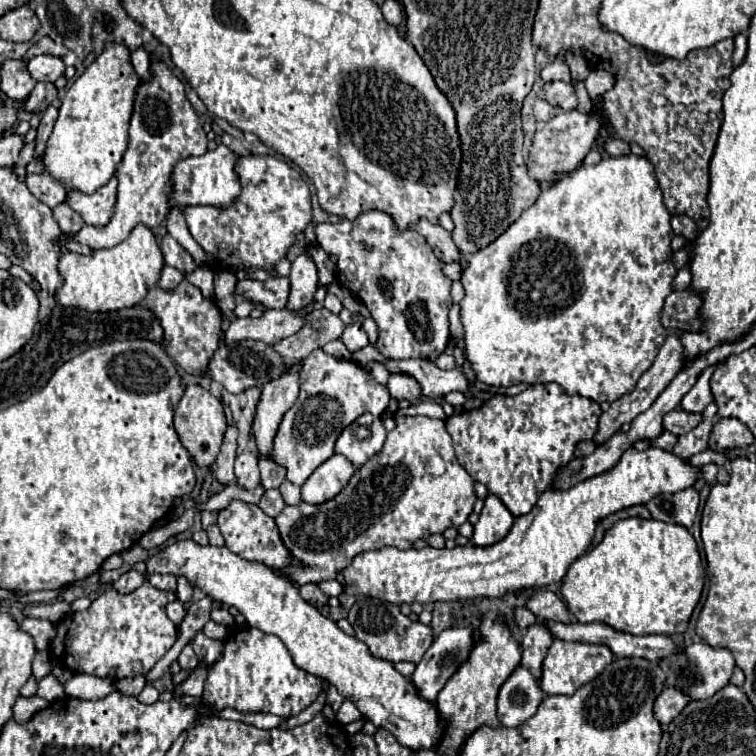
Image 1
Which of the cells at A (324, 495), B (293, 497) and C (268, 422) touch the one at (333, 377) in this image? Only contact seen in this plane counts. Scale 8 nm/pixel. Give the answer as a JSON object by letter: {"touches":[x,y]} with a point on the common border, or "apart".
{"A":{"touches":[316,468]},"B":{"touches":[292,482]},"C":{"touches":[288,409]}}

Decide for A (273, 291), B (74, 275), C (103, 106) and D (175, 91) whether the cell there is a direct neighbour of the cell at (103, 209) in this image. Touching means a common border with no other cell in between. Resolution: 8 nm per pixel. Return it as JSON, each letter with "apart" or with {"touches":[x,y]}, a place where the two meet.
{"A":"apart","B":"apart","C":{"touches":[95,190]},"D":{"touches":[113,208]}}

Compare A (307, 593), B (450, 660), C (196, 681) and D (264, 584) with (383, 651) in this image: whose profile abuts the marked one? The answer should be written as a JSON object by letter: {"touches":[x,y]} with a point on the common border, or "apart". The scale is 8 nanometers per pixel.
{"A":"apart","B":{"touches":[426,651]},"C":"apart","D":{"touches":[370,651]}}

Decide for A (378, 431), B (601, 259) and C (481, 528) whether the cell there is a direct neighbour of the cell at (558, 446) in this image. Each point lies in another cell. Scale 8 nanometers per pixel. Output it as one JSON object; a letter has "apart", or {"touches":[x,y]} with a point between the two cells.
{"A":"apart","B":{"touches":[566,391]},"C":{"touches":[503,503]}}

